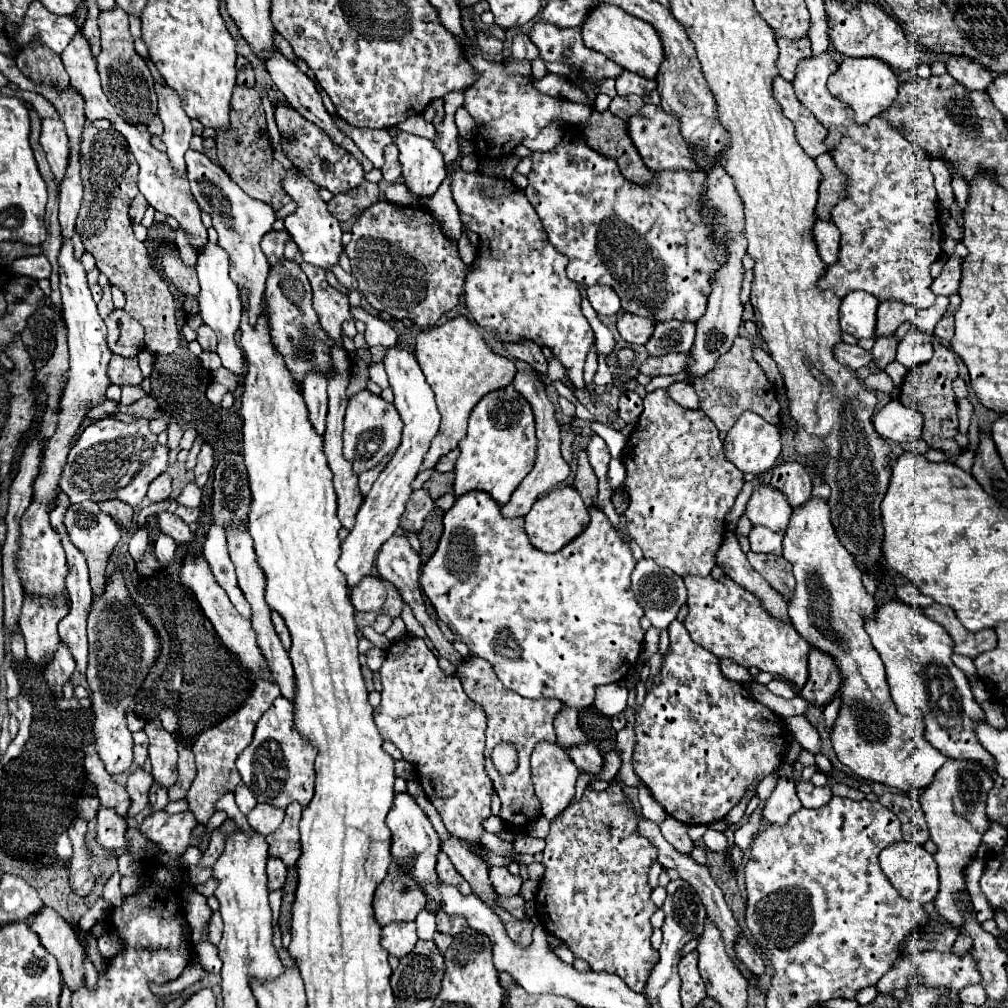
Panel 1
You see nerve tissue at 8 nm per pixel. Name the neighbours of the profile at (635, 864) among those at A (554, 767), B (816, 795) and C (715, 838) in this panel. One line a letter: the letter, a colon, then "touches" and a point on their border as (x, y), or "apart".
A: touches (563, 811)
B: apart
C: apart

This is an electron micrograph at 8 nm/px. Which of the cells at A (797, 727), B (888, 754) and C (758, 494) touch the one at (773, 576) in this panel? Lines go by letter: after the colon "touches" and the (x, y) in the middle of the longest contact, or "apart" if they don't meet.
A: apart
B: touches (792, 573)
C: apart

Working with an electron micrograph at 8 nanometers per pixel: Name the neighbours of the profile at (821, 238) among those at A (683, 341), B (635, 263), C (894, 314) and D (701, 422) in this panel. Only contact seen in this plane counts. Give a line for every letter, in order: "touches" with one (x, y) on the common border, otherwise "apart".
A: apart
B: apart
C: apart
D: apart

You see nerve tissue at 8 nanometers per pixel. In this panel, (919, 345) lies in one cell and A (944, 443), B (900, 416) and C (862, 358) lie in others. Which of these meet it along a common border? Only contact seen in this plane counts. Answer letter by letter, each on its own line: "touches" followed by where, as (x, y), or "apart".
A: touches (928, 360)
B: apart
C: apart

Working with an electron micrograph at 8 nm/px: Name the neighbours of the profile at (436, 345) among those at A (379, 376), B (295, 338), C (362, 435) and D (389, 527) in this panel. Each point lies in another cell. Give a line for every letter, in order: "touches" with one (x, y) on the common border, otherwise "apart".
A: apart
B: apart
C: apart
D: touches (435, 404)

